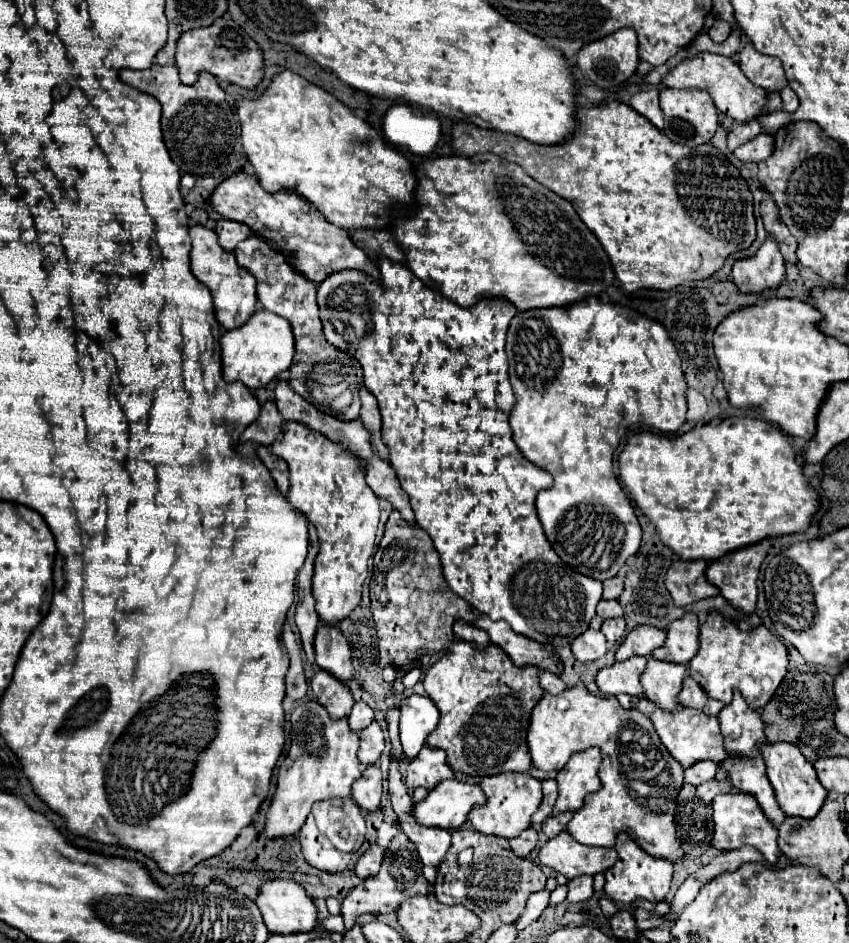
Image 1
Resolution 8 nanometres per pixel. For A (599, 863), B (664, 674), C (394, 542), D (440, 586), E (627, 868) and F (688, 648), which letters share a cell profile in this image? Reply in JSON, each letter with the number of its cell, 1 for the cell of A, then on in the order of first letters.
{"A":1,"B":2,"C":3,"D":3,"E":4,"F":5}

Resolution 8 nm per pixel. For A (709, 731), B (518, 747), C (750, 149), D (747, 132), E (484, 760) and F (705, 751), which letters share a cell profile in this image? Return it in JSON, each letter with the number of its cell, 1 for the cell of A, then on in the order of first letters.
{"A":1,"B":2,"C":3,"D":4,"E":2,"F":1}

